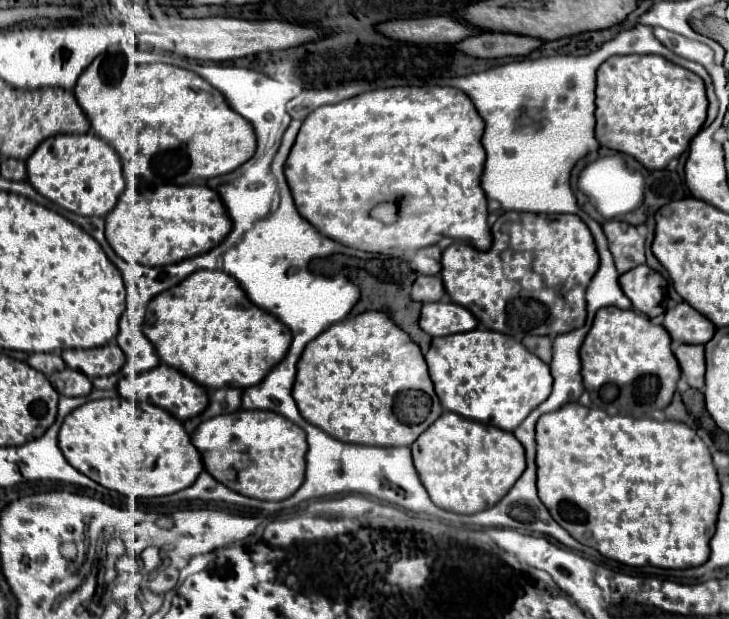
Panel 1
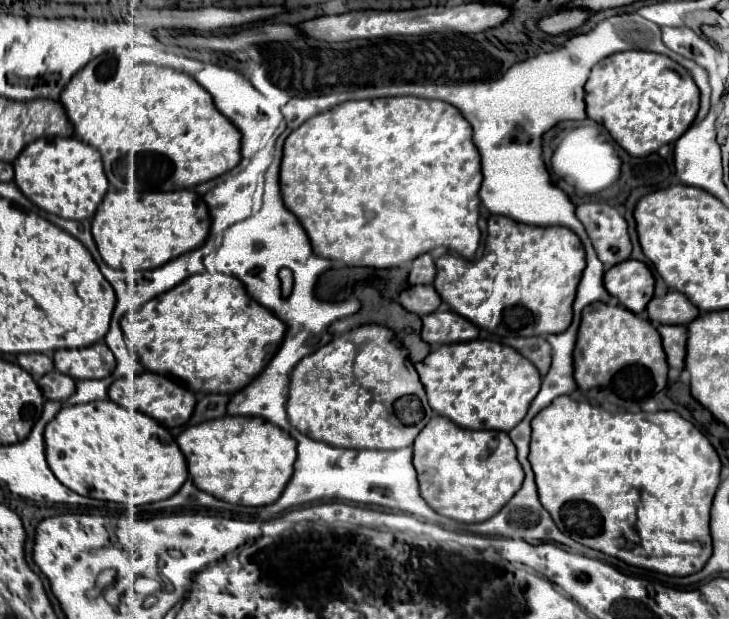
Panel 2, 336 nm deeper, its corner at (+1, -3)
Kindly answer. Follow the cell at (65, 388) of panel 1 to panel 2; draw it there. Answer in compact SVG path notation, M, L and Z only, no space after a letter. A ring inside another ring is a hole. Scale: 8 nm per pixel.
M51 371L39 379L39 387L45 399L51 401L67 401L75 393L75 381L61 371Z

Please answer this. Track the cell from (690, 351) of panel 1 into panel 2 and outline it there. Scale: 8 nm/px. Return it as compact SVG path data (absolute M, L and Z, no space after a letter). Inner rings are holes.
M659 325L657 331L663 339L663 349L667 353L667 363L679 371L685 369L685 351L687 351L687 327L669 327Z

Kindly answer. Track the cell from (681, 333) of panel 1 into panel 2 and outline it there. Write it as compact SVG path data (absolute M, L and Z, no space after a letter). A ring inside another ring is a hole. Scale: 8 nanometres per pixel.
M669 291L665 297L653 297L649 301L647 313L651 323L657 325L689 325L697 319L699 309L679 291Z

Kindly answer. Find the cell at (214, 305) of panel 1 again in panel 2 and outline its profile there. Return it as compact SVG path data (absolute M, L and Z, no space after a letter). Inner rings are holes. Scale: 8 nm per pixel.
M225 273L191 275L171 291L125 315L121 327L127 331L127 337L145 369L171 375L191 391L229 395L247 387L265 369L265 365L269 365L285 337L285 323L277 319L267 307L251 299L239 279Z

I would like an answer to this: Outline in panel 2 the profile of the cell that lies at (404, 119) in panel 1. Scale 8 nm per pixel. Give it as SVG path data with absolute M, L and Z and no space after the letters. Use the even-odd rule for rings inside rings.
M385 97L385 99L365 99L365 101L345 101L325 113L319 113L311 119L307 119L299 129L291 131L291 135L285 141L283 147L283 163L281 163L281 195L289 211L297 215L303 229L309 235L311 247L315 255L325 259L339 259L349 265L363 263L365 267L377 267L387 269L405 261L415 259L417 255L423 255L435 247L449 247L459 251L463 257L471 259L479 247L479 187L481 187L483 175L481 175L481 163L479 163L479 151L471 141L471 125L469 121L455 111L453 105L445 101L433 101L433 99L419 99L419 97Z

